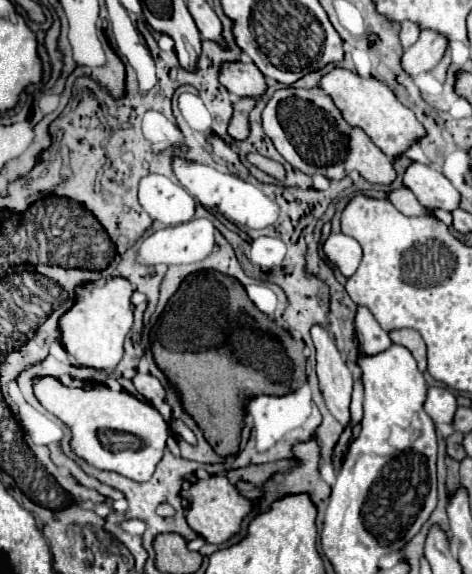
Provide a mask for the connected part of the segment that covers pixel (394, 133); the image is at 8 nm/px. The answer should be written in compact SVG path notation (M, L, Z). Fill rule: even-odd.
M337 67L321 79L319 87L341 109L347 123L361 127L387 157L399 159L411 145L415 145L419 139L427 135L425 127L417 121L415 113L409 107L405 107L385 83L377 79L363 79L357 73Z

